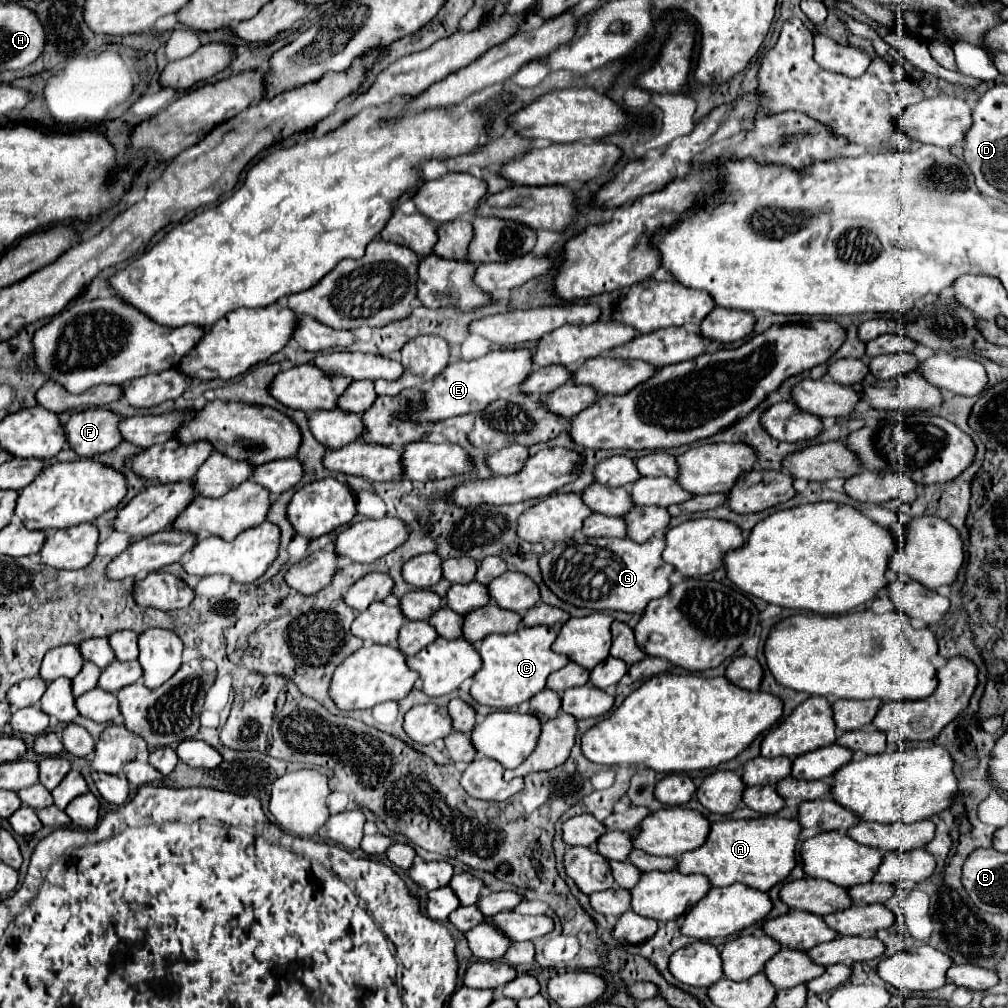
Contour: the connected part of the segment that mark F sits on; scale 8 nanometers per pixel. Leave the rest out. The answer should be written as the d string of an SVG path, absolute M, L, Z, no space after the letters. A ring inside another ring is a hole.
M87 408L71 414L65 424L65 436L71 450L81 458L93 458L115 448L121 442L119 416L103 408Z

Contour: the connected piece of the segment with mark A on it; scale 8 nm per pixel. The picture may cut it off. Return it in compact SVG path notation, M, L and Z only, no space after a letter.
M775 816L751 820L725 820L711 824L709 836L703 846L679 858L681 874L703 874L711 886L731 886L741 882L749 888L767 892L777 882L785 880L795 866L795 848L801 826L797 820Z

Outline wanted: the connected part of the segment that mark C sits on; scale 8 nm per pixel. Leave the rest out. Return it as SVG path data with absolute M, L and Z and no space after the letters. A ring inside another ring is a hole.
M519 626L511 634L485 636L479 648L483 666L473 676L473 686L469 690L473 700L477 704L485 704L491 708L501 708L501 710L513 708L525 700L531 700L537 692L545 688L547 676L569 662L567 656L555 654L551 650L555 636L557 636L557 630L549 626L533 626L533 628Z

